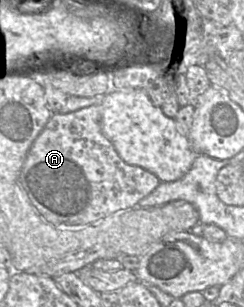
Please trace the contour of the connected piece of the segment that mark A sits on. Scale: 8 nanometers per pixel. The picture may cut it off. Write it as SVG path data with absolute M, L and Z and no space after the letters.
M92 105L70 113L53 113L33 142L24 161L19 184L44 220L58 227L83 227L121 210L138 205L160 184L158 177L125 163L101 130L101 105Z

